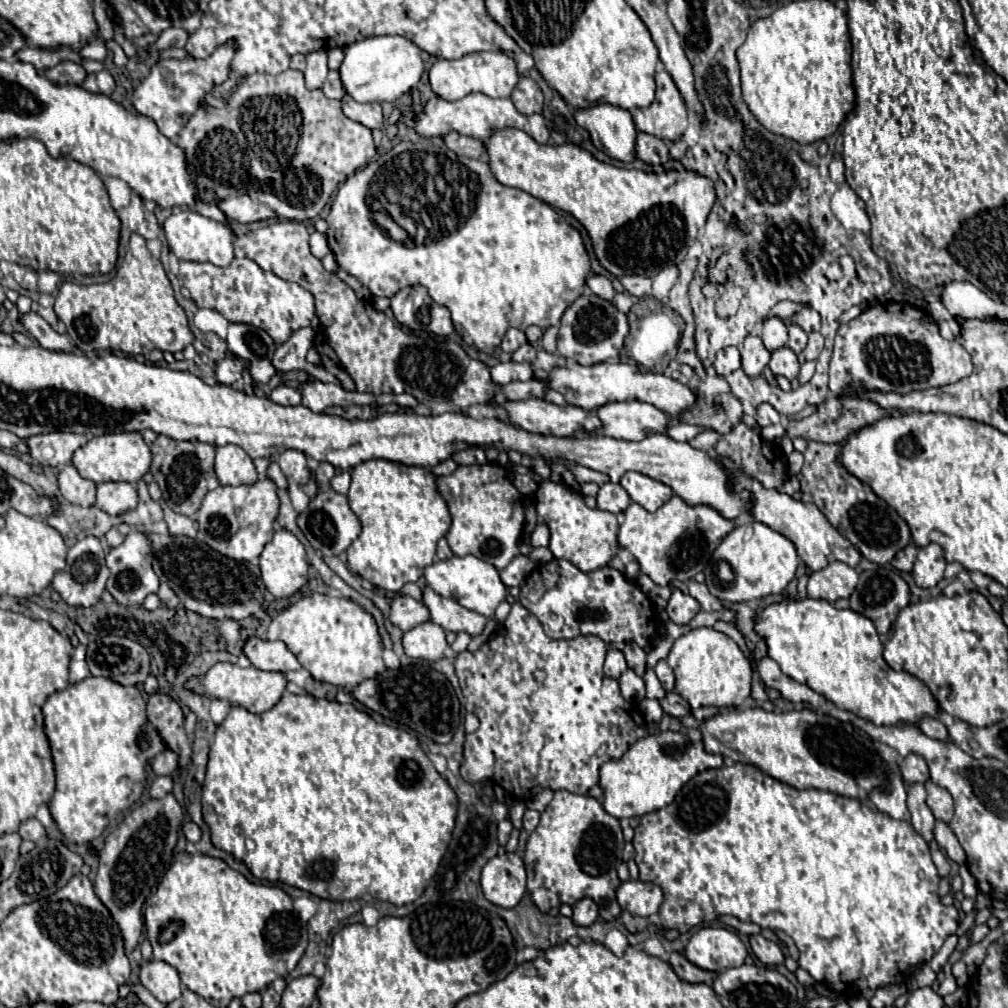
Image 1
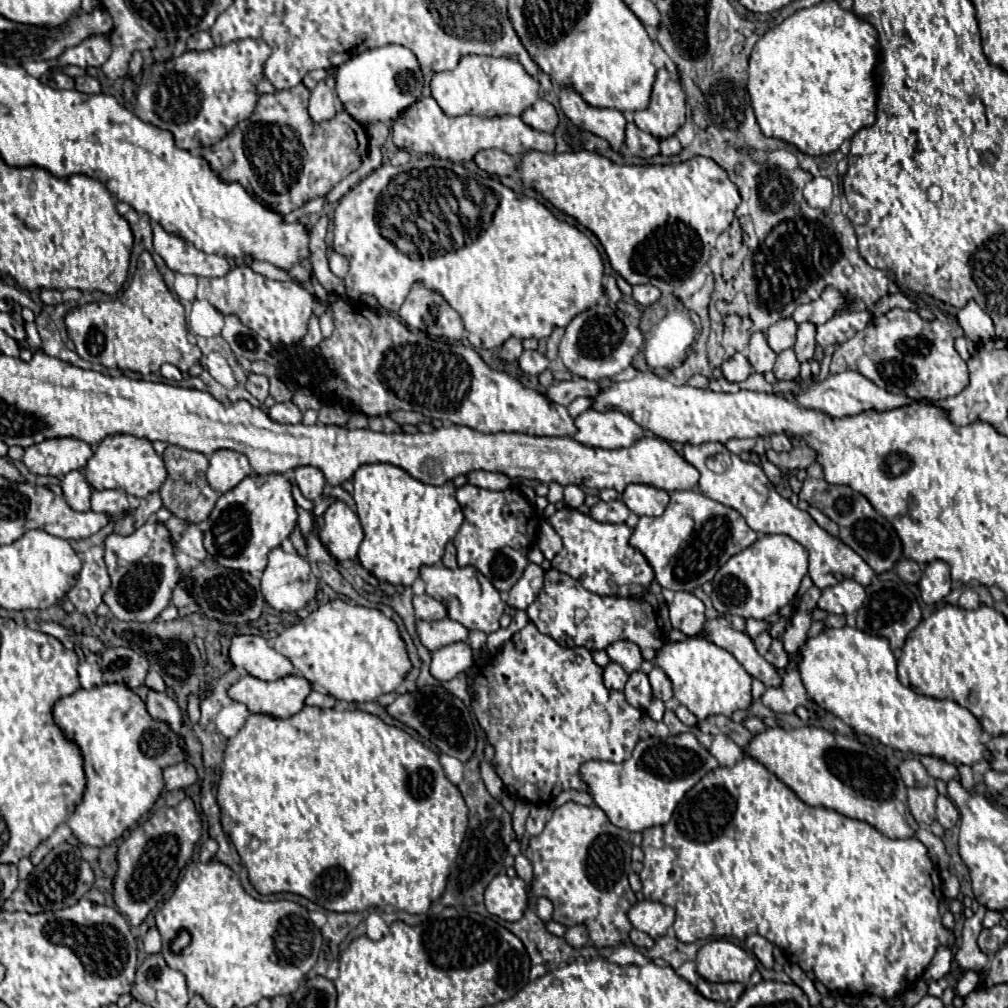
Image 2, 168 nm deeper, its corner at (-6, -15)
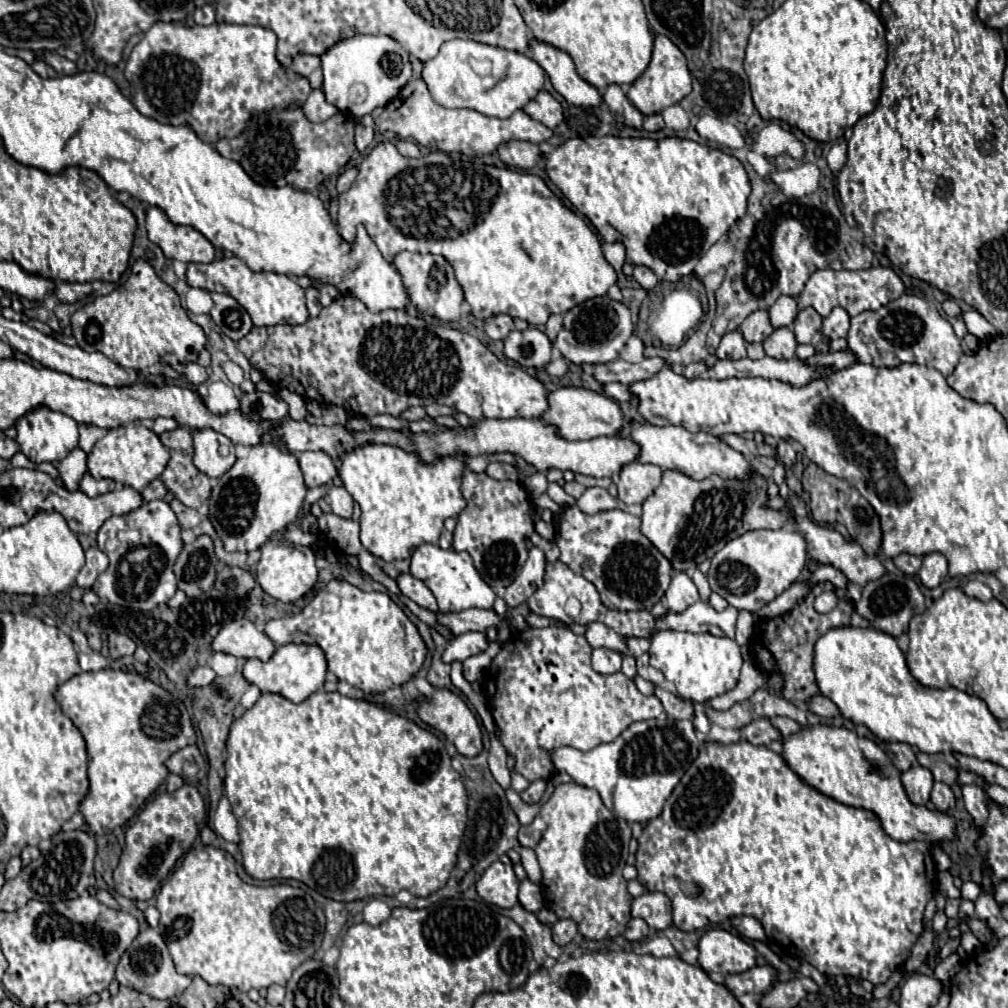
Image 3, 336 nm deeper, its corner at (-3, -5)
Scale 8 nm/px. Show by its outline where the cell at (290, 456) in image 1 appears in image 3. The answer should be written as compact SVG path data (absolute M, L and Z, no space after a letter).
M323 451L299 453L297 461L299 461L299 467L303 471L307 487L325 485L325 483L329 483L337 475L333 459L327 453L323 453Z

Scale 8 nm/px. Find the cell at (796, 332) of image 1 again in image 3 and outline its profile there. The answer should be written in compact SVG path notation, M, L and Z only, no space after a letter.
M813 307L799 311L795 319L795 331L793 331L797 343L811 343L811 337L815 335L815 331L819 331L821 321L823 321L821 315Z

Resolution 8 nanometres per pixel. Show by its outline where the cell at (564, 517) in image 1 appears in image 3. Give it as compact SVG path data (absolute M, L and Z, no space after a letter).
M577 505L559 511L559 535L555 539L563 561L571 571L583 575L601 593L601 601L619 611L651 609L663 599L669 581L671 565L639 531L639 517L621 509L601 511L595 515L583 513Z

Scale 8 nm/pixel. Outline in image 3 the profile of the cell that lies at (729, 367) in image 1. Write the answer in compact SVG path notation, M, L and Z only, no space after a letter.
M739 331L727 333L719 347L717 347L717 359L745 359L747 351L745 351L745 339L741 337Z

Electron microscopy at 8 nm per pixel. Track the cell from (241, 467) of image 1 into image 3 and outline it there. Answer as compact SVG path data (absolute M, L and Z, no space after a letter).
M213 429L193 433L195 443L195 467L209 477L223 477L237 461L235 445L223 434Z

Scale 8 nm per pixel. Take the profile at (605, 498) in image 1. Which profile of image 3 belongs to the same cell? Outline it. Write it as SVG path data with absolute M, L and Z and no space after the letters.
M589 487L579 499L577 499L577 507L583 511L583 513L599 513L599 511L609 511L609 509L617 509L619 507L619 501L609 495L607 489L601 489L601 487Z

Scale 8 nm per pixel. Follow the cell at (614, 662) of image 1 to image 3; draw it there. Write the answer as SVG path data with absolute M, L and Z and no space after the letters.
M593 649L593 669L601 675L613 675L621 671L623 655L611 649Z

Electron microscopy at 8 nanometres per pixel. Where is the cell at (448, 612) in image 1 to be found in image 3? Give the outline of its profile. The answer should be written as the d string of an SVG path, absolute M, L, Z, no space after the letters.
M407 573L407 575L401 575L397 579L397 585L399 585L401 593L407 595L411 601L415 601L419 607L425 607L429 611L437 611L437 601L423 581L419 581Z

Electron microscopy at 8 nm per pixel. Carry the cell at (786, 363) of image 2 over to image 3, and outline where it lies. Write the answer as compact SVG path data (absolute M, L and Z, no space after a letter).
M775 329L763 343L765 347L765 355L773 357L773 359L793 359L795 357L795 335L793 331L785 329Z

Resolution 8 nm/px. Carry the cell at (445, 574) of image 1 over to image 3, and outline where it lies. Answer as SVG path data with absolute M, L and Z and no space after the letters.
M419 545L411 557L411 575L421 579L435 595L443 613L459 613L461 609L493 609L497 599L495 591L481 579L469 553L443 551L439 545Z

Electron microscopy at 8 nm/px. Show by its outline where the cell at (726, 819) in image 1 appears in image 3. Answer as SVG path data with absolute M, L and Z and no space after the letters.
M747 741L731 743L731 745L719 745L719 743L703 743L701 753L697 761L687 769L687 773L681 777L679 785L673 789L671 797L665 801L665 807L657 819L651 819L643 835L639 837L639 849L637 849L637 863L639 881L649 891L665 891L665 895L673 901L673 925L683 931L695 931L703 929L707 925L723 923L725 919L739 917L739 915L751 915L761 921L765 927L765 933L769 939L783 945L783 949L799 955L807 963L811 963L819 973L823 975L847 975L847 977L859 977L867 979L873 985L885 983L893 971L897 971L911 955L911 947L923 933L923 913L927 901L935 893L935 863L929 851L929 845L925 841L907 841L899 843L891 839L875 813L867 809L855 809L847 807L843 803L837 803L835 799L819 793L817 789L805 785L781 759L781 755L769 751L767 747L755 747Z

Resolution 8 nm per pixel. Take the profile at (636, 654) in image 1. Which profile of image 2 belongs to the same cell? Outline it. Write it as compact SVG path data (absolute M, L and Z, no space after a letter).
M628 641L610 643L606 647L606 653L608 653L610 661L618 663L626 673L632 673L632 671L640 669L642 655L640 655L640 649L634 643L628 643Z

